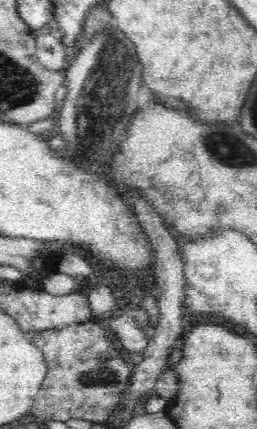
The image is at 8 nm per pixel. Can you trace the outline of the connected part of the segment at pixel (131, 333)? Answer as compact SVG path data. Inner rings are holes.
M118 313L110 317L106 323L110 323L112 332L124 349L132 354L146 351L149 345L148 337L133 315Z

